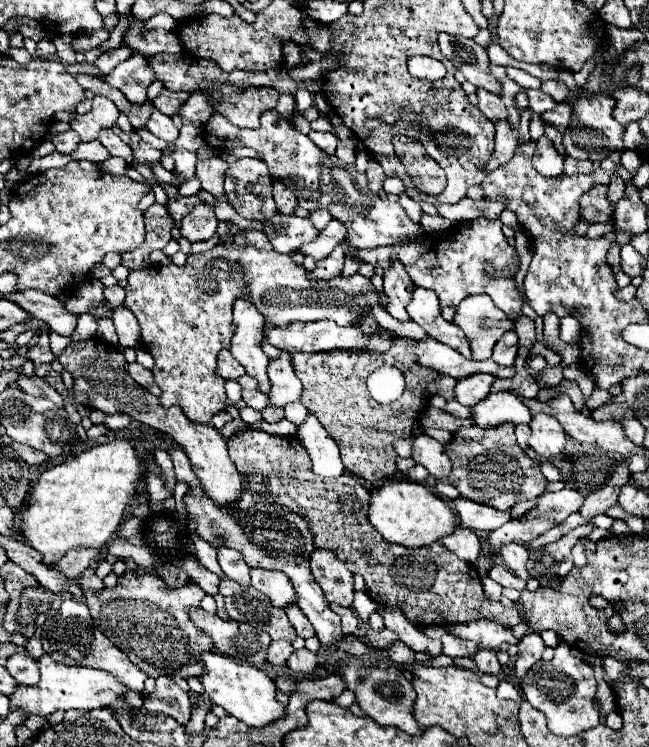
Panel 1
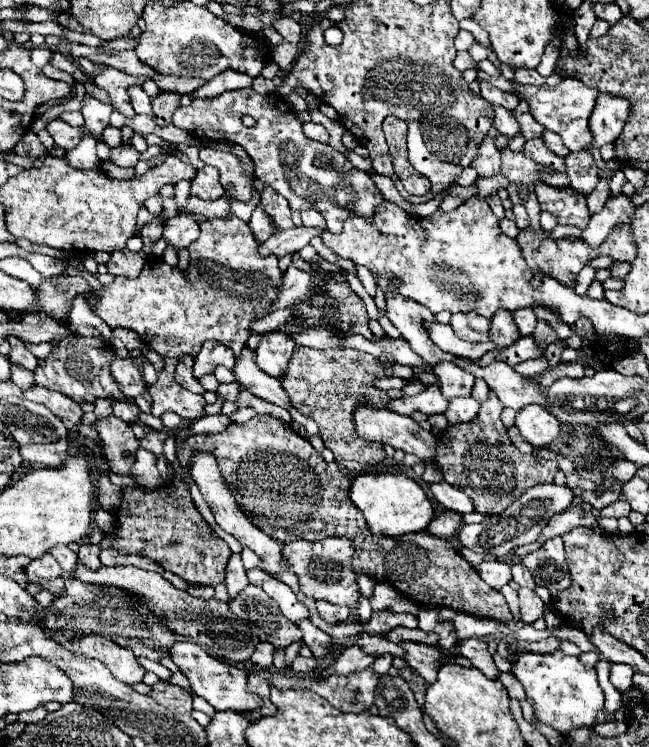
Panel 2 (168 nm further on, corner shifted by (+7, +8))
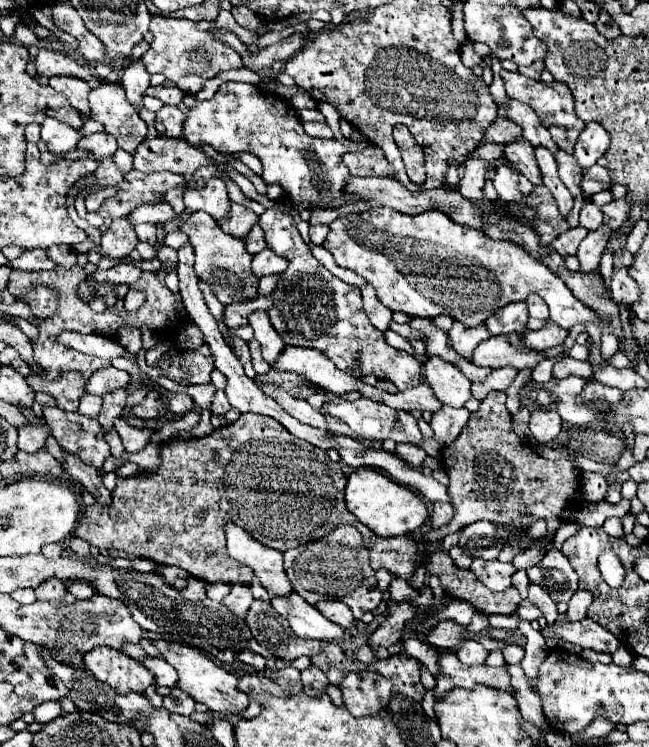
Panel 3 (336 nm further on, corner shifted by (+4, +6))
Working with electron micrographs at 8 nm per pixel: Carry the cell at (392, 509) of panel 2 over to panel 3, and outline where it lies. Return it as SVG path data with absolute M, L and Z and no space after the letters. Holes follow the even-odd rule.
M359 468L347 478L345 488L345 504L351 514L357 516L361 524L373 530L377 536L403 536L407 532L417 530L427 520L429 512L423 500L411 492L407 486L383 476L381 472Z

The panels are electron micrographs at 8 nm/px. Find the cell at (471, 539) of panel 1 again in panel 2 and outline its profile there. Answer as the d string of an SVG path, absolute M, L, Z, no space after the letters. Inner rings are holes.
M442 512L438 514L430 526L428 526L428 532L434 534L434 536L440 536L440 538L454 538L458 534L458 530L464 526L462 522L462 516L458 512Z

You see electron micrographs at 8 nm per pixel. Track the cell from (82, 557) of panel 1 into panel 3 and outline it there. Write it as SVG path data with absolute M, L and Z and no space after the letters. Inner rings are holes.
M51 578L35 588L35 596L37 596L37 600L43 600L43 602L59 602L61 604L61 602L65 602L65 586L61 580Z

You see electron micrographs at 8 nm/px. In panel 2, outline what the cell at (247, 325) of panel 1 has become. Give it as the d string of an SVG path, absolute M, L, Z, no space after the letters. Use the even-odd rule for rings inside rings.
M244 346L244 352L236 358L234 374L236 374L236 380L240 382L240 386L246 388L248 392L252 392L254 396L260 396L272 404L282 406L282 408L292 406L280 380L268 376L266 372L262 372L256 366L256 352L250 350L248 346Z

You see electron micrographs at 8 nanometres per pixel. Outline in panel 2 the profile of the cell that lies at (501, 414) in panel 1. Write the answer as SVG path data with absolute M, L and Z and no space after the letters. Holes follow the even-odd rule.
M462 396L456 400L450 400L448 410L444 412L444 416L448 418L450 424L458 424L458 422L470 422L476 418L480 410L480 400L472 398L472 396Z

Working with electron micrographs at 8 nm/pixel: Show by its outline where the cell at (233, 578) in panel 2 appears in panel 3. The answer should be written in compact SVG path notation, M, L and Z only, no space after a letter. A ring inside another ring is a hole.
M235 584L231 586L231 592L221 600L235 616L239 618L245 618L251 602L253 602L253 596L251 596L251 588L249 586L241 586L241 584Z

